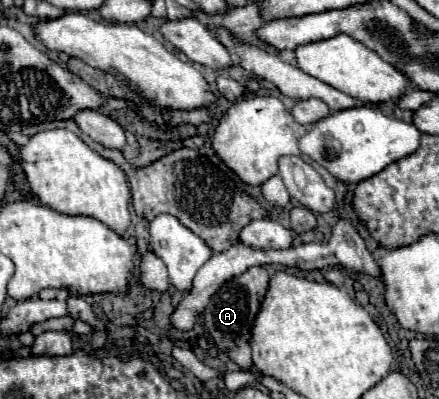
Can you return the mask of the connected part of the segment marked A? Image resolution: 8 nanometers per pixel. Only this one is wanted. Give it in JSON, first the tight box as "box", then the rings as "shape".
{"box":[204,266,270,368],"shape":[[[254,266],[248,268],[242,276],[232,278],[230,282],[226,282],[208,302],[206,310],[204,310],[204,326],[208,330],[208,334],[212,336],[214,344],[228,354],[228,358],[232,362],[236,362],[240,368],[250,368],[252,366],[252,344],[250,344],[250,336],[252,336],[252,326],[254,320],[260,312],[262,300],[268,292],[268,282],[270,276],[264,268]]]}

